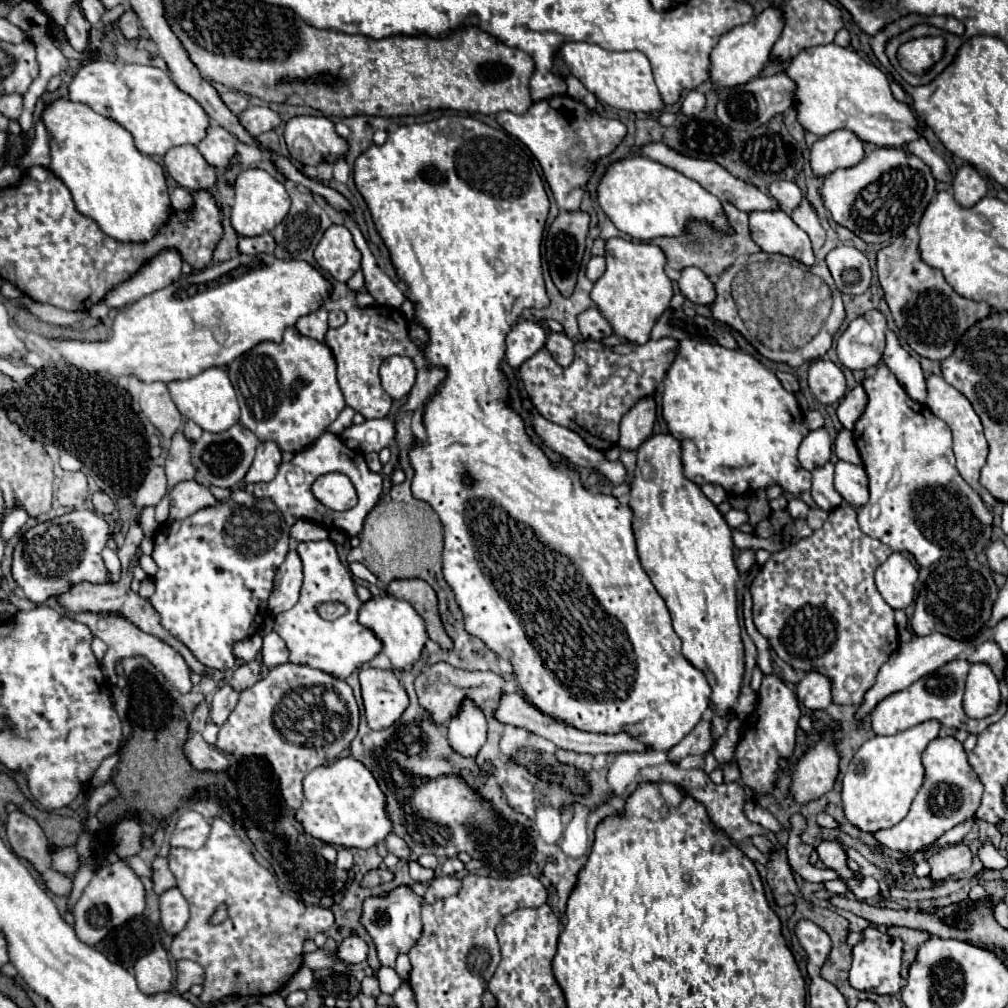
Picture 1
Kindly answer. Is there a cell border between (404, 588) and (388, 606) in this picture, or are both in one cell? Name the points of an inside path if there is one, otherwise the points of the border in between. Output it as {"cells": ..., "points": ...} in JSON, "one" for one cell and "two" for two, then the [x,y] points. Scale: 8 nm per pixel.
{"cells":"two","points":[[386,593],[391,594],[395,598],[408,601],[416,609],[420,617],[425,621],[429,638]]}

